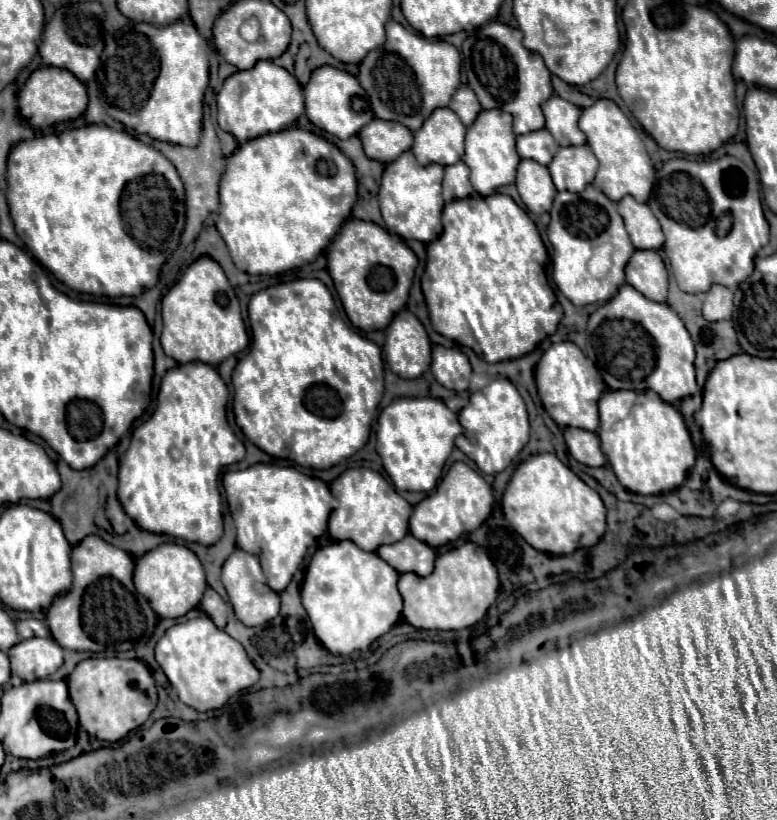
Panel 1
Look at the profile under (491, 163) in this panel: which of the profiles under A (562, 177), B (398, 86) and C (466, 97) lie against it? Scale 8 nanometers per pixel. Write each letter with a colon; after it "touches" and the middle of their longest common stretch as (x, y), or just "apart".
A: apart
B: apart
C: touches (474, 119)

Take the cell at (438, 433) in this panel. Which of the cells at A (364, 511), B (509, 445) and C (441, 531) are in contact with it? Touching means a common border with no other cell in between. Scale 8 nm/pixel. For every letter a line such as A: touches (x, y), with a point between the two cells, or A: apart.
A: touches (392, 485)
B: touches (460, 428)
C: touches (435, 487)

